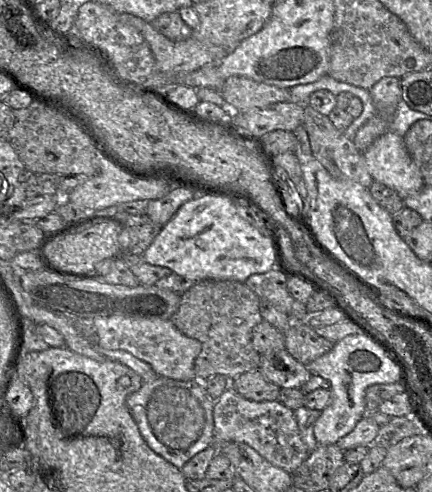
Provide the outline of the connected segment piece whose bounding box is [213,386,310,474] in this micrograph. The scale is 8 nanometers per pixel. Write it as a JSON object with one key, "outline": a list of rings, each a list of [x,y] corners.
{"outline":[[[229,386],[213,404],[214,443],[241,442],[255,449],[265,460],[292,474],[310,452],[303,442],[294,411],[277,401],[253,401]]]}

